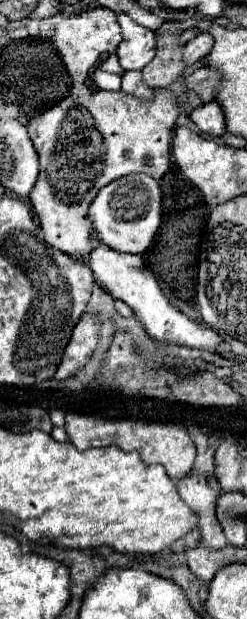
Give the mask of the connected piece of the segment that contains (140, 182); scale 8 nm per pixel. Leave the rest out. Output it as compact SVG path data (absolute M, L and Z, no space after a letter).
M130 174L110 182L100 190L96 200L90 206L88 218L94 224L94 234L112 246L114 250L128 254L144 254L158 234L158 228L164 218L164 194L158 180L148 174Z

